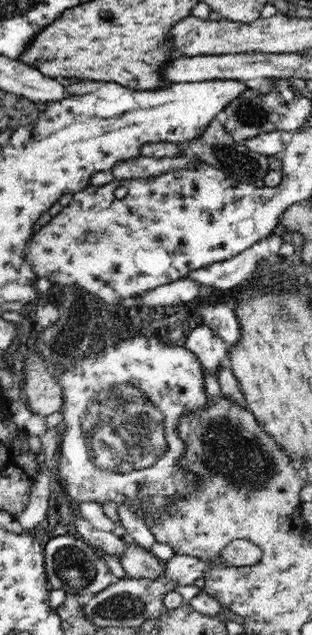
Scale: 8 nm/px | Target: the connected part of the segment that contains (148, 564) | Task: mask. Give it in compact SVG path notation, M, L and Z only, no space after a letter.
M127 538L126 553L120 557L127 577L132 579L158 579L165 573L164 562L151 551Z

